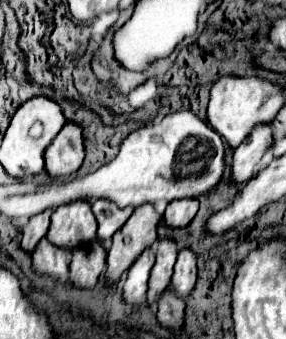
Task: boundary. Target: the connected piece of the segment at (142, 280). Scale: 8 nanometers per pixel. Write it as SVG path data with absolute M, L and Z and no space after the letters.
M155 245L145 249L145 253L141 253L141 257L137 257L137 261L133 263L133 269L129 269L127 279L123 283L123 299L125 299L125 303L141 305L145 301L147 279L149 279L153 263L155 263Z

